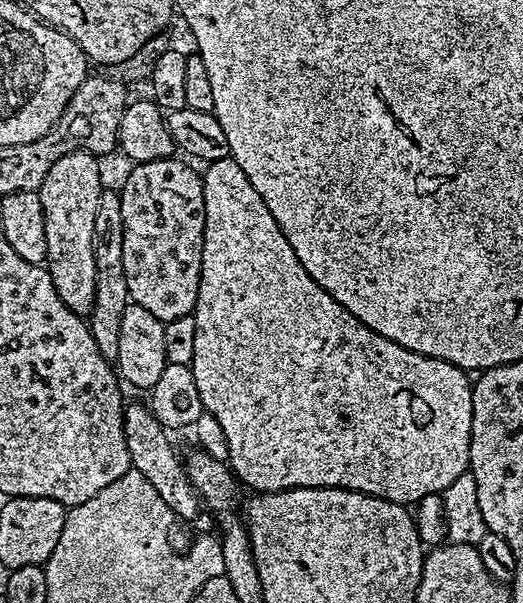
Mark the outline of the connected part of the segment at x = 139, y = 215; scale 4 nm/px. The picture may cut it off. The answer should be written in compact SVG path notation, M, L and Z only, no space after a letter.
M178 156L132 164L131 174L118 190L121 199L121 219L125 223L125 283L134 304L145 307L161 322L190 317L195 312L197 291L201 279L201 255L205 231L205 195L200 170Z

